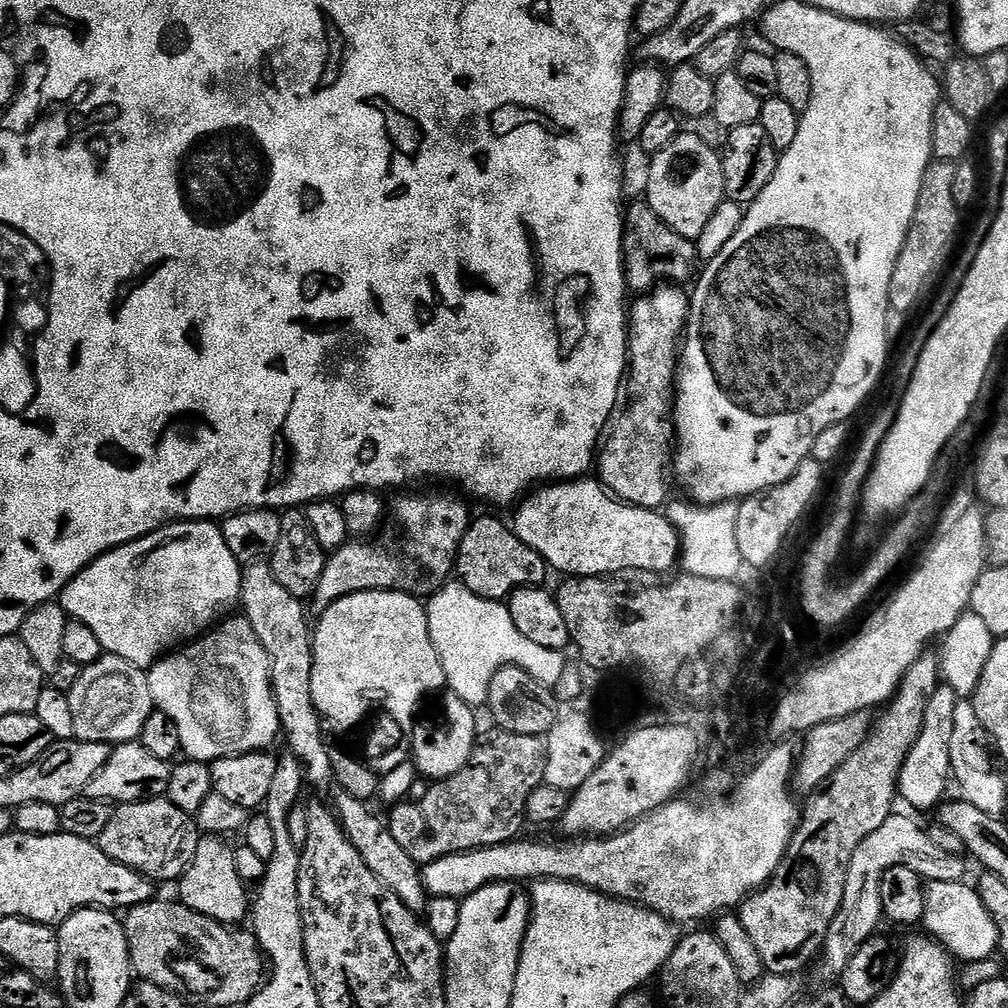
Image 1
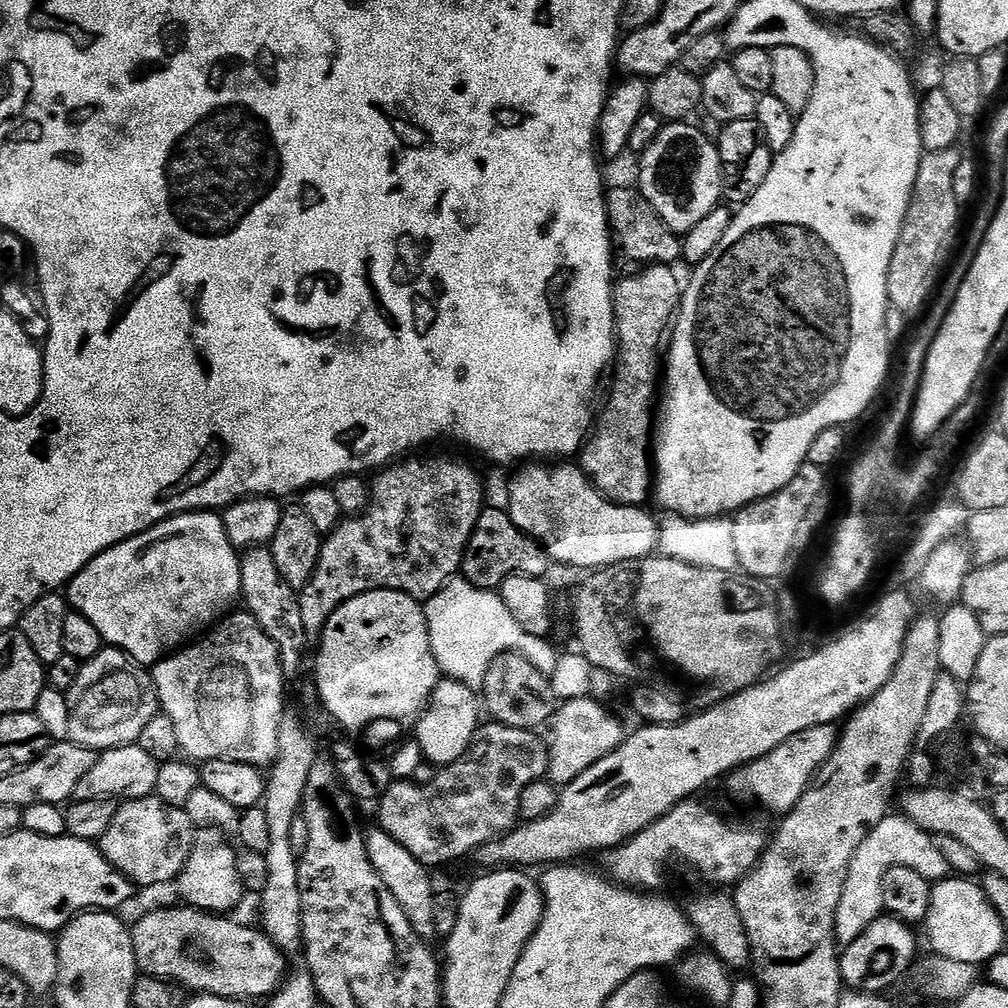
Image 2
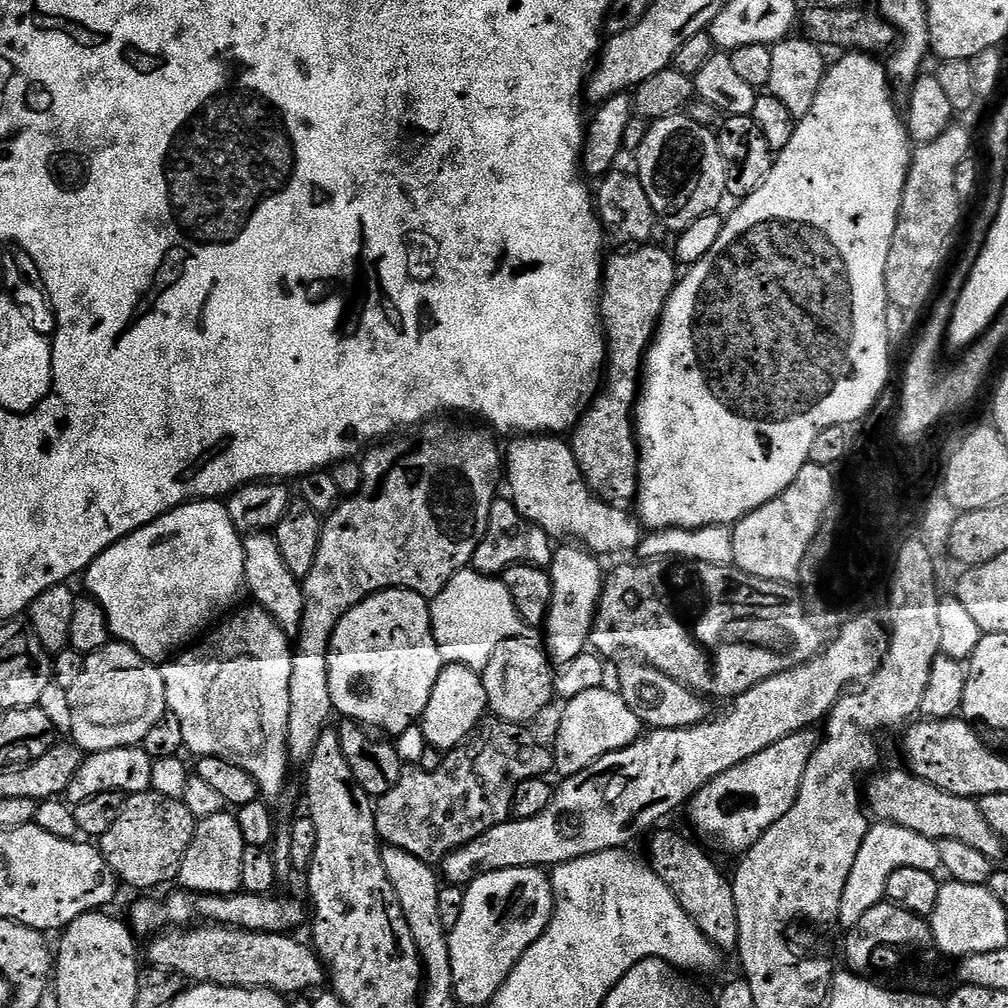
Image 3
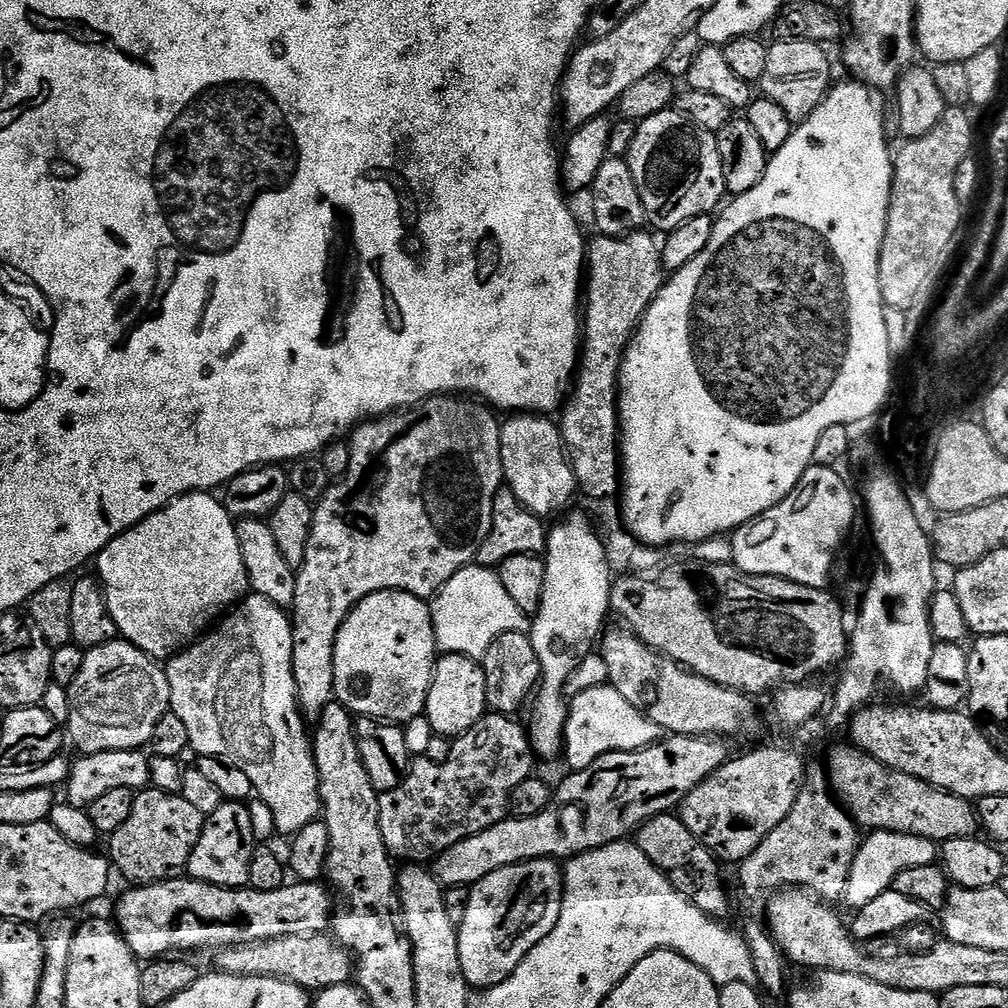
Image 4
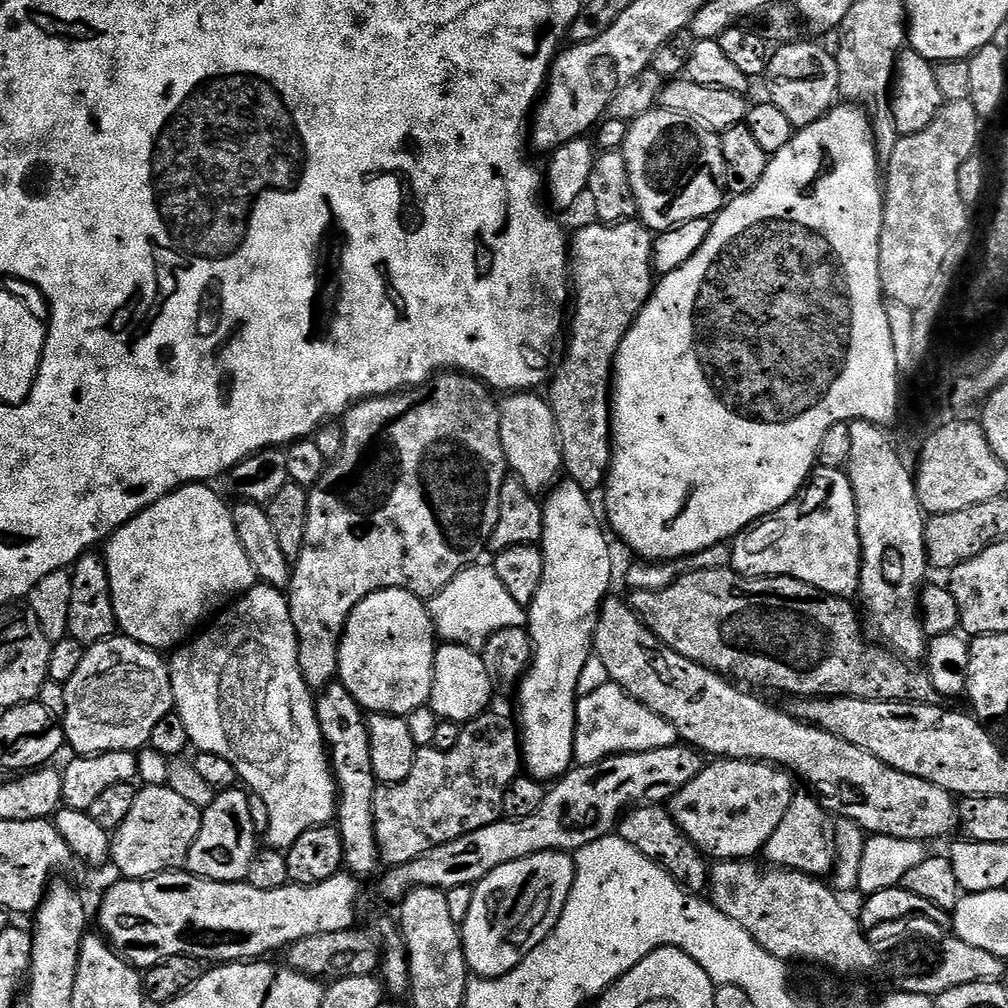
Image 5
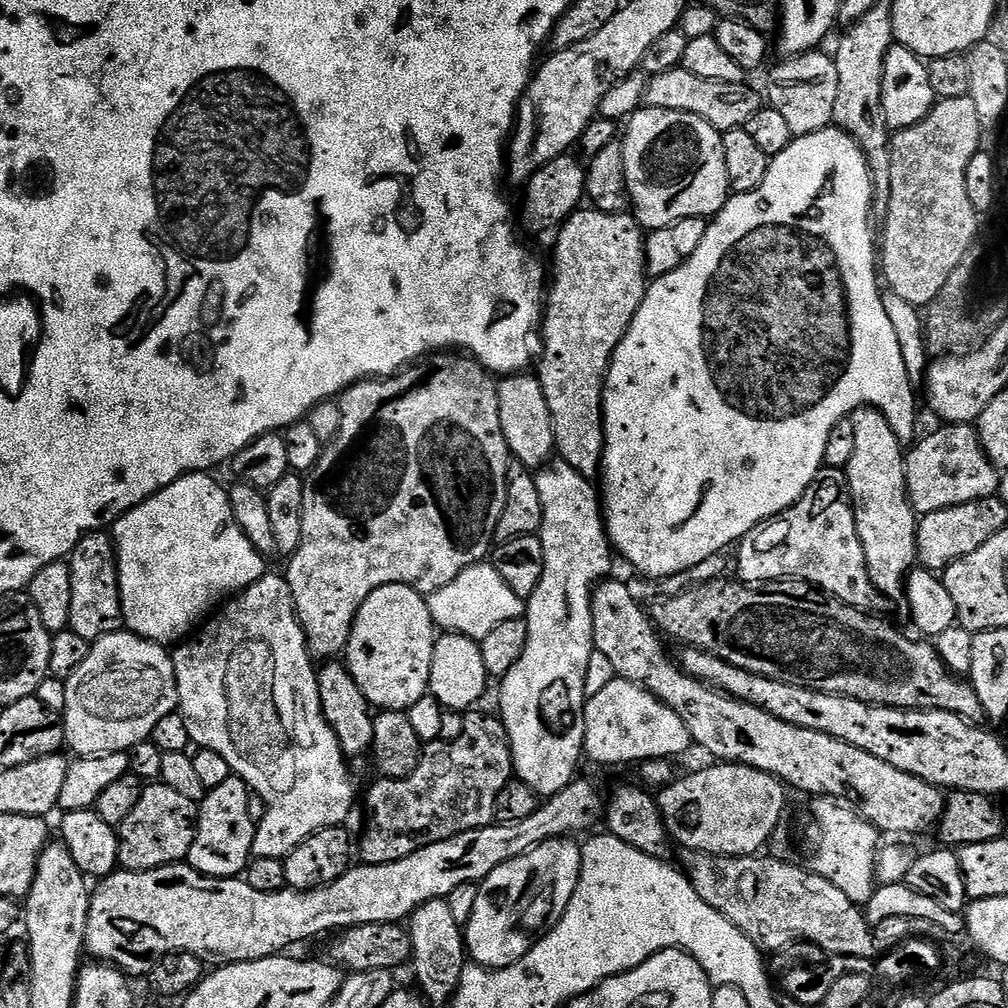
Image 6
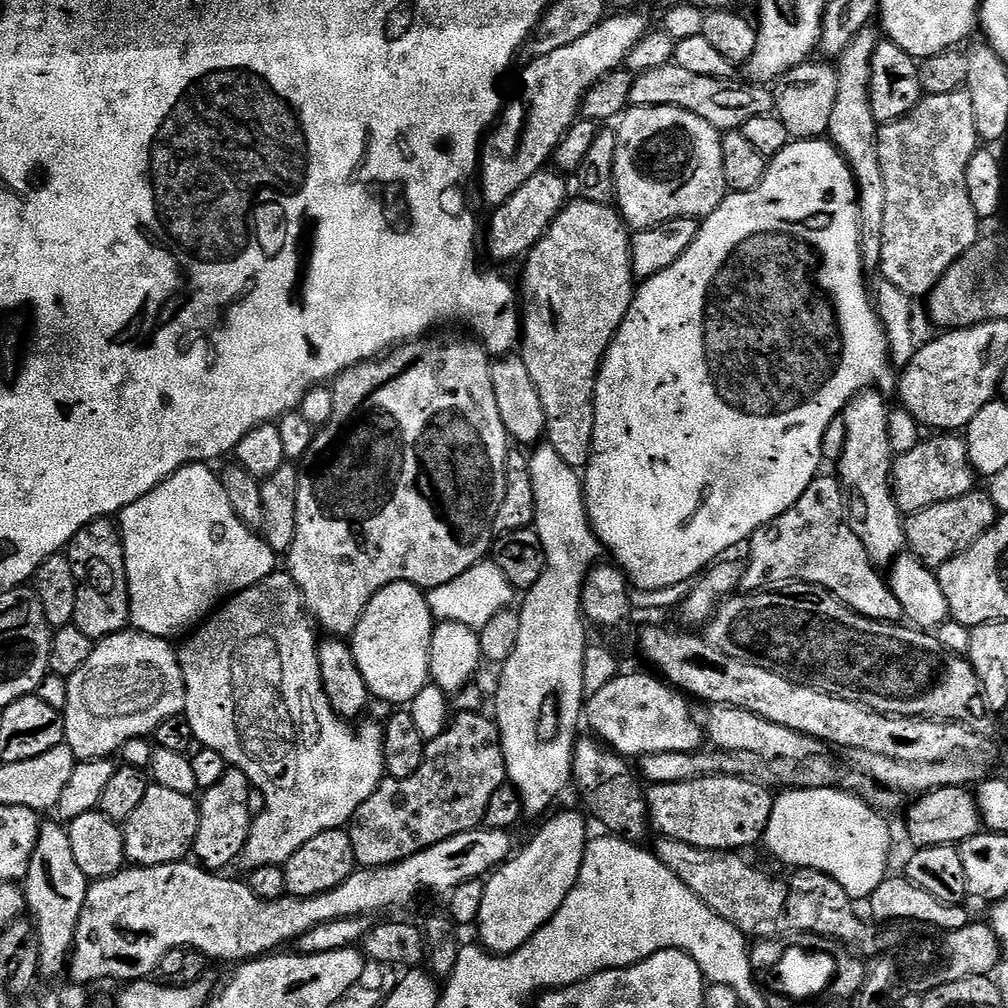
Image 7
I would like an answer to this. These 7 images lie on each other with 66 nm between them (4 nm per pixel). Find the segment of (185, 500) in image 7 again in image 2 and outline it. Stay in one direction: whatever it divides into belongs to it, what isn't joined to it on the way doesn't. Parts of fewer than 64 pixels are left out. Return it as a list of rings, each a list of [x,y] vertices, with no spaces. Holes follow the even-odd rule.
[[[215,511],[181,512],[180,515],[172,516],[169,520],[155,524],[150,530],[146,530],[129,540],[124,540],[120,544],[115,544],[114,547],[108,548],[102,554],[95,556],[73,580],[68,581],[66,599],[71,611],[80,612],[90,622],[94,622],[94,630],[98,630],[98,634],[102,634],[105,645],[119,648],[120,651],[127,654],[129,658],[135,660],[141,666],[155,666],[165,656],[177,651],[181,646],[195,641],[201,634],[207,633],[217,621],[233,611],[234,605],[232,603],[235,600],[237,603],[241,599],[240,556],[236,547],[230,542],[230,538],[226,538],[226,526],[223,519]]]

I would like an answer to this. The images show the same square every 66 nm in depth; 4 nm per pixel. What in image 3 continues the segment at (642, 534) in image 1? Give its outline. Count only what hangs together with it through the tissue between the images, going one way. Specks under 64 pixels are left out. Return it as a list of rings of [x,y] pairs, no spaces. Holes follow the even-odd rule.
[[[524,434],[513,440],[516,441],[506,448],[506,480],[508,476],[511,502],[524,520],[528,520],[535,528],[541,528],[557,541],[575,542],[600,558],[604,558],[607,552],[628,552],[639,545],[642,539],[641,525],[635,519],[632,521],[624,513],[627,511],[623,507],[607,504],[592,495],[578,470],[572,445],[567,439],[552,434]]]

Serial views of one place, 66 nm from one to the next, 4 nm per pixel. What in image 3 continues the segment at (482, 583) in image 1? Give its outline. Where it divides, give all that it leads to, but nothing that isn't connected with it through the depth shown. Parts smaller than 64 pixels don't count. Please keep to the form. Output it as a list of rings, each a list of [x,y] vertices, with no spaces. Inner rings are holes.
[[[497,498],[490,506],[490,518],[486,522],[486,534],[482,534],[482,542],[478,542],[478,550],[474,550],[471,571],[491,578],[503,577],[504,571],[515,564],[529,564],[535,568],[551,569],[554,555],[554,540],[541,528],[522,518],[513,506],[511,499]]]

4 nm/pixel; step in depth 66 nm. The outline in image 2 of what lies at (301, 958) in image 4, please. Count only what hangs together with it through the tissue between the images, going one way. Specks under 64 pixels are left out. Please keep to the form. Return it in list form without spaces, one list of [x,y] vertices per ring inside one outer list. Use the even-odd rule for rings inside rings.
[[[191,906],[179,907],[156,908],[153,912],[146,913],[136,925],[131,925],[136,966],[143,975],[170,980],[192,994],[245,1002],[256,1000],[259,996],[271,997],[284,987],[284,981],[289,975],[289,957],[280,951],[279,946],[263,930],[228,920],[232,918],[224,914],[202,912]]]

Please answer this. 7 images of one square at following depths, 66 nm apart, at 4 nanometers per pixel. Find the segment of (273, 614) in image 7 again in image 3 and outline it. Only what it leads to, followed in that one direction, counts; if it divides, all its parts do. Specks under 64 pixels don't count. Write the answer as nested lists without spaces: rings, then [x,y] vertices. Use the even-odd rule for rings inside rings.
[[[251,607],[244,608],[241,612],[233,611],[223,622],[217,623],[199,643],[169,659],[160,668],[160,673],[166,686],[168,712],[176,716],[178,722],[182,722],[185,749],[189,753],[192,751],[196,758],[220,756],[226,762],[234,762],[234,766],[242,766],[242,770],[246,770],[246,774],[250,774],[250,778],[258,782],[265,797],[280,796],[288,784],[288,768],[290,769],[288,723],[290,670],[294,648],[277,620],[270,618],[270,614],[263,608]]]

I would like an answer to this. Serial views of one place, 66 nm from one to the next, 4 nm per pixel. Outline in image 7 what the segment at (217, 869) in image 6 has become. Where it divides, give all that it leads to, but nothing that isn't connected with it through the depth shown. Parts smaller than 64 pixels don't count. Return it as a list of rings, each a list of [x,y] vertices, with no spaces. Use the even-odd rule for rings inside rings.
[[[225,767],[222,778],[214,782],[214,786],[203,789],[199,797],[200,825],[194,856],[203,867],[209,870],[224,870],[227,864],[241,859],[244,847],[248,841],[248,832],[252,828],[254,816],[247,812],[250,803],[250,785],[242,770]]]

